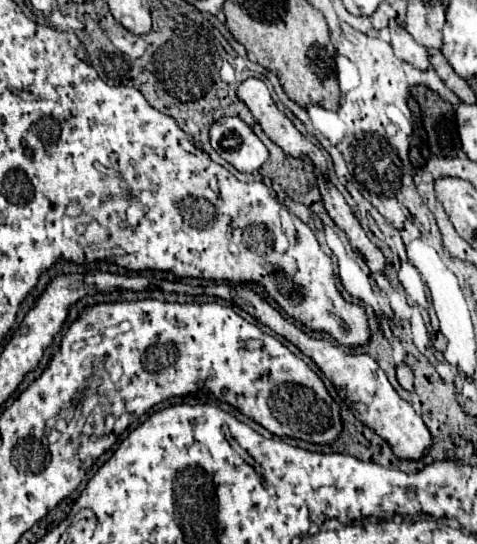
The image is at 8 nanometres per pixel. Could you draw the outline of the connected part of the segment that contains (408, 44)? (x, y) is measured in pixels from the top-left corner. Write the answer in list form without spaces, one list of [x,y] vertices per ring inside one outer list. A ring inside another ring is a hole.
[[[390,21],[388,27],[390,27],[390,33],[392,33],[392,49],[394,49],[396,57],[406,61],[406,63],[410,63],[410,65],[414,65],[420,71],[426,71],[428,65],[430,65],[426,47],[418,45],[412,39],[412,35],[406,29],[398,27],[394,21]]]

